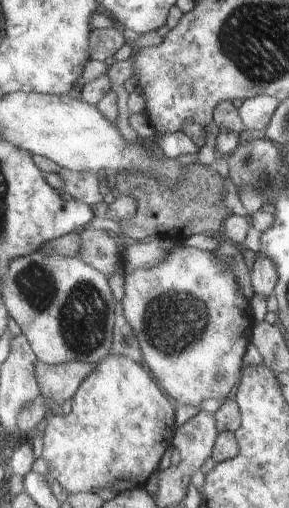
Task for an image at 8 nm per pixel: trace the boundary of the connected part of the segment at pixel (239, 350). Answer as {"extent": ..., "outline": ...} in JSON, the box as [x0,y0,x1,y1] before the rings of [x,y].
{"extent":[121,245,255,407],"outline":[[[181,245],[167,253],[159,265],[125,275],[123,291],[125,295],[121,305],[125,319],[131,323],[131,329],[139,341],[145,359],[143,365],[149,369],[149,373],[153,373],[159,389],[173,397],[179,405],[199,407],[199,403],[207,397],[217,399],[219,403],[225,401],[229,389],[239,383],[241,357],[247,341],[251,341],[251,327],[255,327],[255,319],[249,321],[247,311],[251,311],[251,307],[247,297],[239,281],[235,281],[229,265],[223,263],[215,253]]]}

